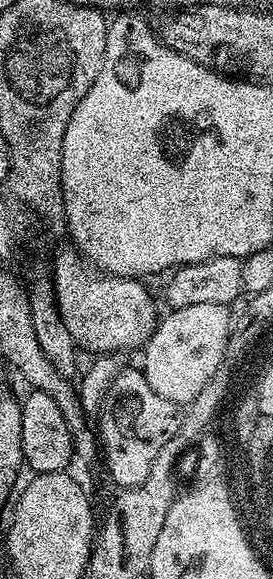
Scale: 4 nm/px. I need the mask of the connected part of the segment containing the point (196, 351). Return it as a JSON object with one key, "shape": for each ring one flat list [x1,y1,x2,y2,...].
{"shape":[[201,302,197,306,170,309,166,313,168,316,156,323,155,332,141,349,141,371,161,398,169,398,169,402,177,406,186,406,224,367,223,355,228,355,233,339,231,311,225,304]]}

